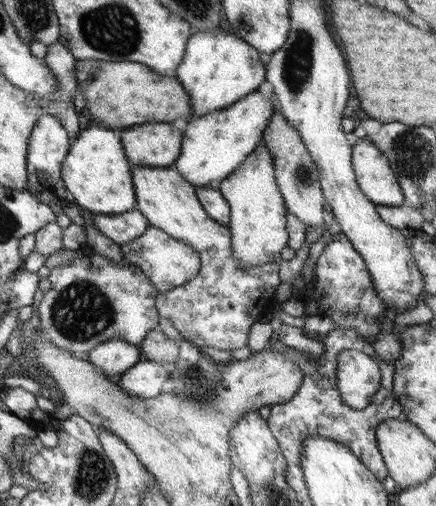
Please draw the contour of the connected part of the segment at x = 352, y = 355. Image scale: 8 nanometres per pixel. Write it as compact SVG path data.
M357 350L340 351L337 358L336 396L351 409L365 409L380 389L378 361Z

